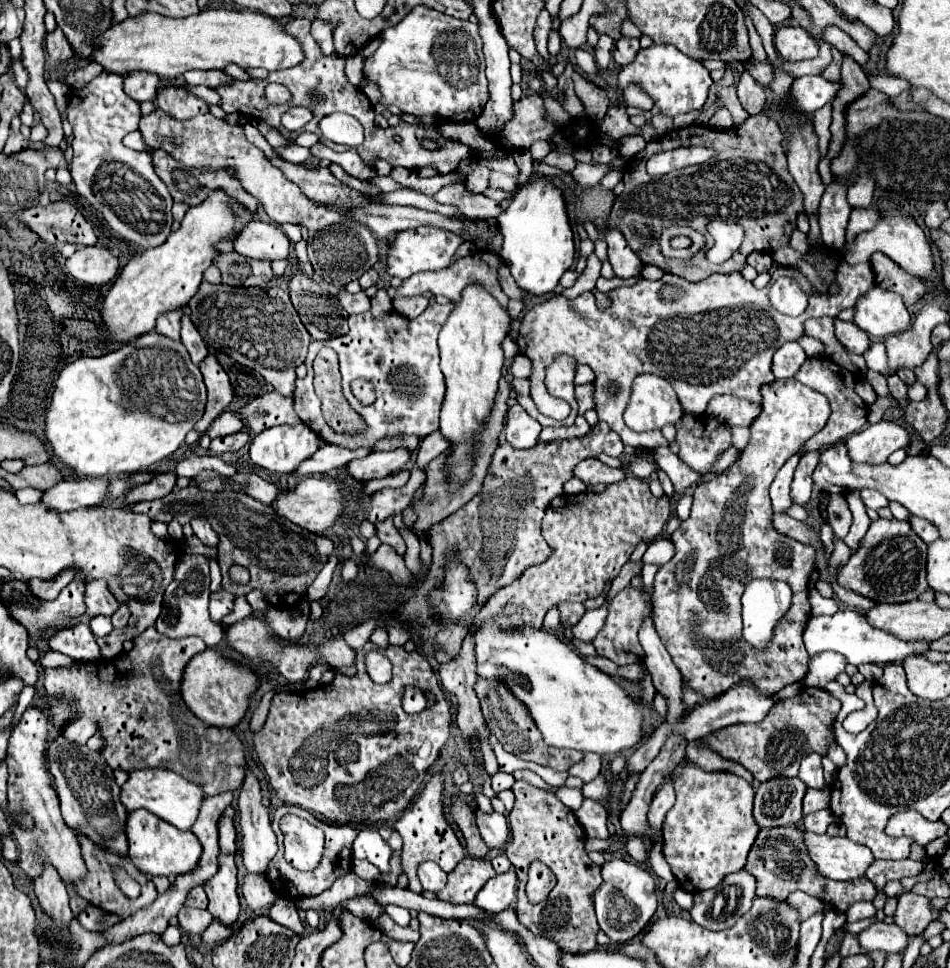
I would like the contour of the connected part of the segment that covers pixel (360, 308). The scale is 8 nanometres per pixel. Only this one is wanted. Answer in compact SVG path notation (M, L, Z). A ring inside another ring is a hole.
M341 291L337 299L339 299L339 303L343 305L343 309L345 309L347 313L367 313L367 311L371 309L369 297L367 297L363 291L359 291L359 293L355 293L355 295L351 295L351 293L347 293L347 291Z

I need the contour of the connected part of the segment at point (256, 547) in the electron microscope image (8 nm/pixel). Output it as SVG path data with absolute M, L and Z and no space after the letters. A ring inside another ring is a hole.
M175 487L167 497L135 503L133 507L129 507L129 511L145 513L153 521L163 523L177 519L181 525L189 523L195 517L207 517L221 539L217 561L223 575L223 587L235 595L247 595L249 591L259 589L265 595L267 603L275 609L293 609L297 603L303 601L307 587L315 581L317 573L323 569L335 547L333 541L321 535L313 535L303 527L295 527L295 523L289 523L289 519L279 517L269 505L263 505L261 501L245 493L221 491L213 495L193 491L193 487ZM233 565L241 565L249 571L251 579L247 585L231 581L229 569Z

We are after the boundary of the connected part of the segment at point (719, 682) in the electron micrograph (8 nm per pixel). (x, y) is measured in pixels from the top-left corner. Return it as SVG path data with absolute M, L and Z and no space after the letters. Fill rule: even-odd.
M777 379L763 387L763 411L757 421L751 425L751 443L745 451L741 451L737 463L733 463L727 471L709 479L707 483L699 483L693 493L693 507L689 519L685 519L679 529L671 535L675 543L675 557L665 563L653 581L653 625L663 645L667 647L673 663L681 671L681 677L687 687L707 699L715 699L729 691L739 683L751 683L761 695L775 695L783 687L801 681L807 675L809 655L803 645L805 623L811 617L809 607L809 577L813 573L815 547L789 539L785 535L777 535L771 525L773 507L769 499L769 483L773 475L783 467L783 463L795 455L809 437L823 429L831 409L829 401L799 383L797 379ZM749 579L775 579L785 581L793 591L793 605L789 611L777 621L771 637L771 645L765 649L757 649L743 639L741 627L741 593Z

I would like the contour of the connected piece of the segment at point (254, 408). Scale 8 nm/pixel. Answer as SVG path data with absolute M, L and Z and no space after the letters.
M277 391L253 399L249 405L241 409L241 417L253 433L261 433L277 425L299 423L297 413L293 411L293 397L285 397Z

